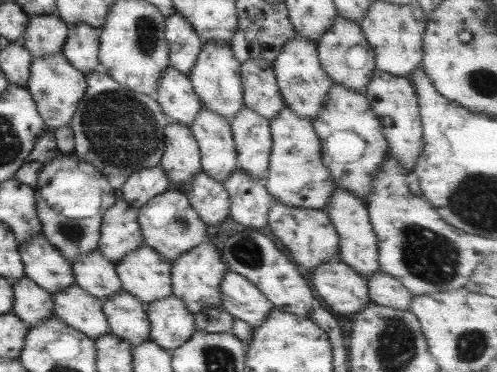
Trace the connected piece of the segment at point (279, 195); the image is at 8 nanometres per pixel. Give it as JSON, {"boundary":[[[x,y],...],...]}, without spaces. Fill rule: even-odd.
{"boundary":[[[285,106],[274,119],[269,121],[273,140],[269,167],[263,179],[271,196],[294,208],[315,208],[326,211],[331,202],[334,182],[332,173],[322,156],[321,140],[313,127],[313,122],[298,116]]]}

